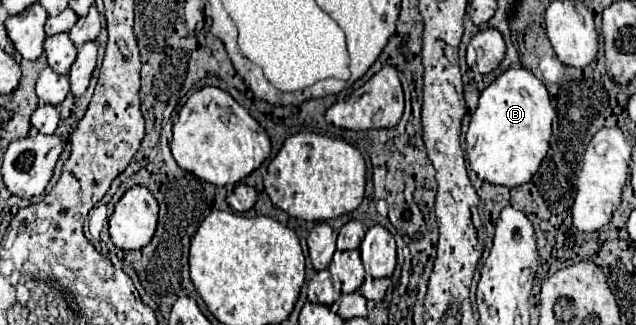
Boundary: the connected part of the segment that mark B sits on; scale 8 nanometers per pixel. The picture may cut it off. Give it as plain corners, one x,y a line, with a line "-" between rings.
507,68
481,92
479,106
471,116
465,138
471,168
489,184
513,188
529,182
547,156
553,116
545,84
527,68

